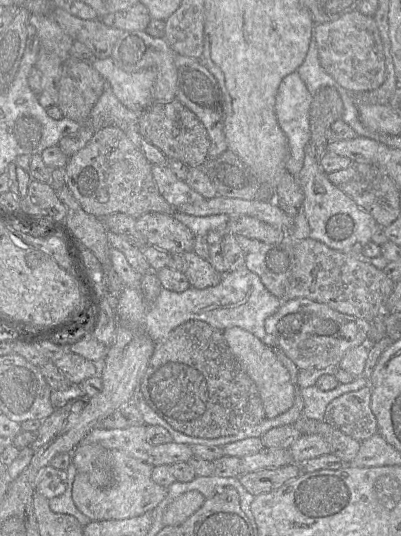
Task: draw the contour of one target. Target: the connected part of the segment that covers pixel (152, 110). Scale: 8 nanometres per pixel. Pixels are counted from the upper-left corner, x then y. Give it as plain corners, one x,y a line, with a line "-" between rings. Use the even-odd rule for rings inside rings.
174,98
171,101
157,100
139,113
138,132
157,147
167,159
177,159
188,167
200,167
207,158
209,139
205,127
186,106

